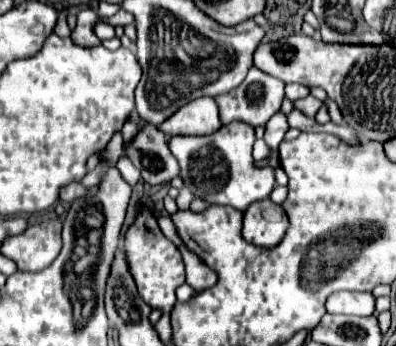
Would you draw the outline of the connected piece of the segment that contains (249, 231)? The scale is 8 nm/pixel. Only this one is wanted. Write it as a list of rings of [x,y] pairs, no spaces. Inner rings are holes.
[[[263,199],[247,207],[241,235],[251,245],[271,249],[273,245],[279,245],[279,241],[283,241],[287,227],[289,219],[283,207],[273,203],[271,199]]]

